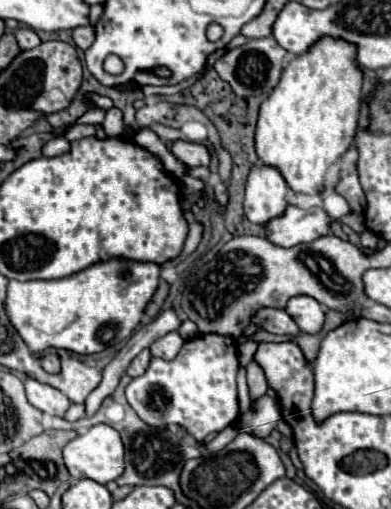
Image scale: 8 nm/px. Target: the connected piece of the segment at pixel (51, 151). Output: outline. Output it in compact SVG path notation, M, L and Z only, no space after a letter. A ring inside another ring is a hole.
M58 136L58 138L52 138L50 142L44 144L42 154L44 154L44 156L60 156L60 154L66 154L68 150L70 150L68 140L62 138L62 136Z

